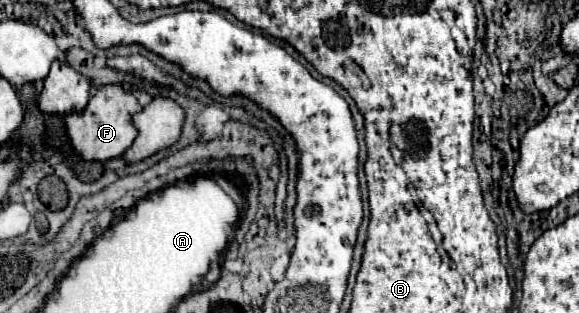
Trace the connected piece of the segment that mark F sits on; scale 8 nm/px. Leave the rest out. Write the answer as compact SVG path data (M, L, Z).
M104 85L96 91L96 95L90 97L84 111L74 111L66 115L66 127L68 137L72 141L72 147L86 159L86 161L108 161L114 157L120 157L136 139L136 127L132 123L132 115L140 109L138 99L130 89L124 89L122 85Z

